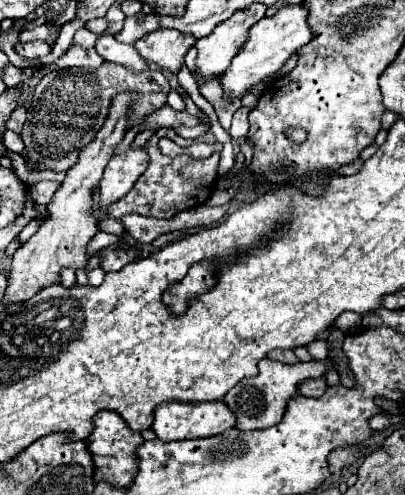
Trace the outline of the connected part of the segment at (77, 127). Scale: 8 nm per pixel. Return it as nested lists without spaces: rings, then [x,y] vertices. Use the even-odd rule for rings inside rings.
[[[104,63],[98,69],[54,69],[54,71],[48,71],[40,79],[40,83],[36,85],[36,89],[32,93],[32,105],[28,107],[26,125],[22,129],[22,141],[26,145],[28,165],[30,167],[34,165],[34,169],[52,169],[52,171],[66,171],[66,169],[70,169],[70,165],[74,163],[72,159],[78,159],[78,153],[94,139],[94,133],[104,125],[104,119],[108,115],[108,107],[110,107],[112,95],[118,93],[118,91],[126,91],[126,89],[140,93],[140,99],[136,101],[136,107],[132,109],[128,127],[138,123],[146,113],[152,113],[154,109],[162,107],[166,103],[168,93],[170,93],[168,79],[160,71],[156,71],[156,69],[146,69],[146,71],[134,73],[134,71],[126,69],[124,65]]]

